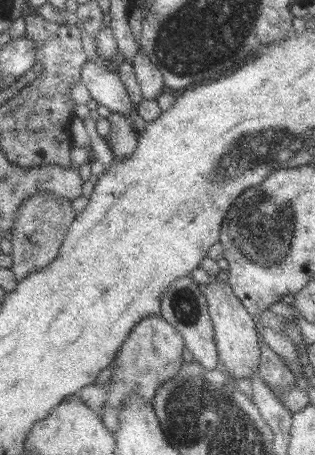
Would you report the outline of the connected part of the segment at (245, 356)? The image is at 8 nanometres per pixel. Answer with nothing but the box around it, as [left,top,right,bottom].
[201,277,261,379]

